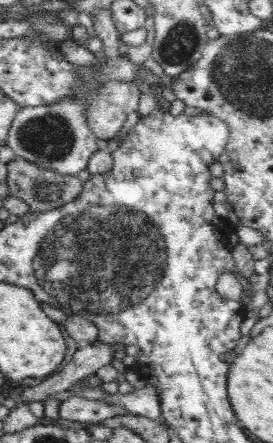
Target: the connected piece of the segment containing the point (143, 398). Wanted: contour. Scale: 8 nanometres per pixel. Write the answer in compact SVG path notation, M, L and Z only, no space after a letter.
M146 384L143 389L134 389L127 395L117 393L101 401L118 404L137 416L153 420L161 420L162 417L160 391L156 387L152 387L151 384Z

